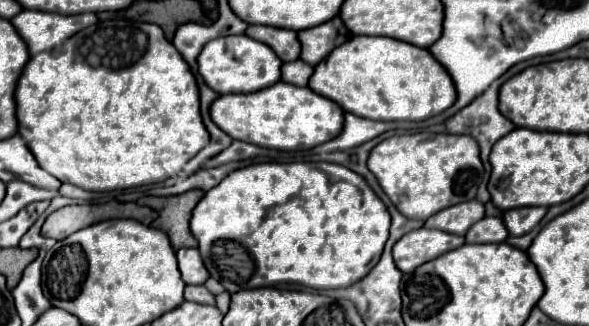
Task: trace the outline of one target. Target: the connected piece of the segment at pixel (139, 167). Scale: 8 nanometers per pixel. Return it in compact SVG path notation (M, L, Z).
M107 20L107 22L99 22L95 26L89 26L89 28L81 30L79 34L71 36L61 48L33 56L27 62L27 66L23 68L17 90L19 90L19 104L17 104L19 106L19 112L17 112L19 136L25 140L31 154L35 150L33 156L37 158L37 162L43 170L47 170L61 182L71 182L83 190L89 190L89 188L125 190L125 188L135 188L135 186L155 184L155 182L163 182L167 178L175 178L175 174L179 174L183 170L183 166L195 154L199 154L199 150L203 150L203 146L207 146L207 128L203 126L203 118L199 112L197 80L195 80L191 68L187 66L187 62L183 62L183 56L165 38L163 30L155 24L129 22L129 20Z

